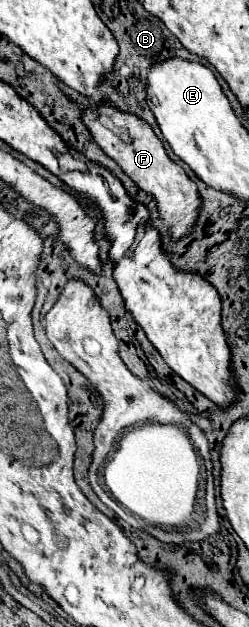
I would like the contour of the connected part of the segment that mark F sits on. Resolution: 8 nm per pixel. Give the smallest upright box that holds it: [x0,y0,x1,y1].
[80,102,200,238]

